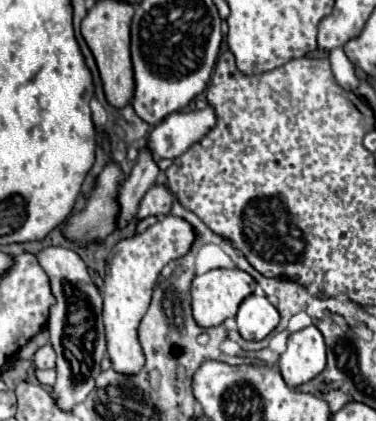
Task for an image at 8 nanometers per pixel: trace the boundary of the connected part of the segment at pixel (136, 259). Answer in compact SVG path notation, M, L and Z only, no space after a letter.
M167 215L151 225L145 233L133 235L131 239L121 239L111 255L109 267L105 275L105 291L103 291L103 321L105 321L105 335L107 335L107 351L113 363L113 369L123 375L135 375L145 365L143 347L137 337L139 321L145 315L153 285L161 273L161 269L175 259L185 257L193 243L195 243L195 229L183 217Z

